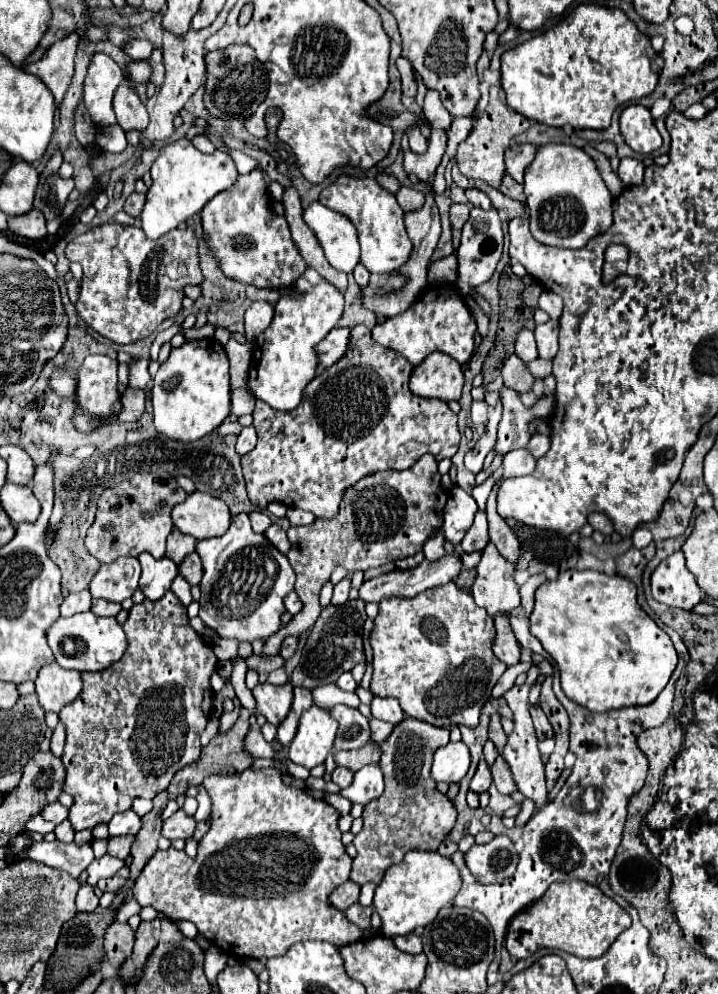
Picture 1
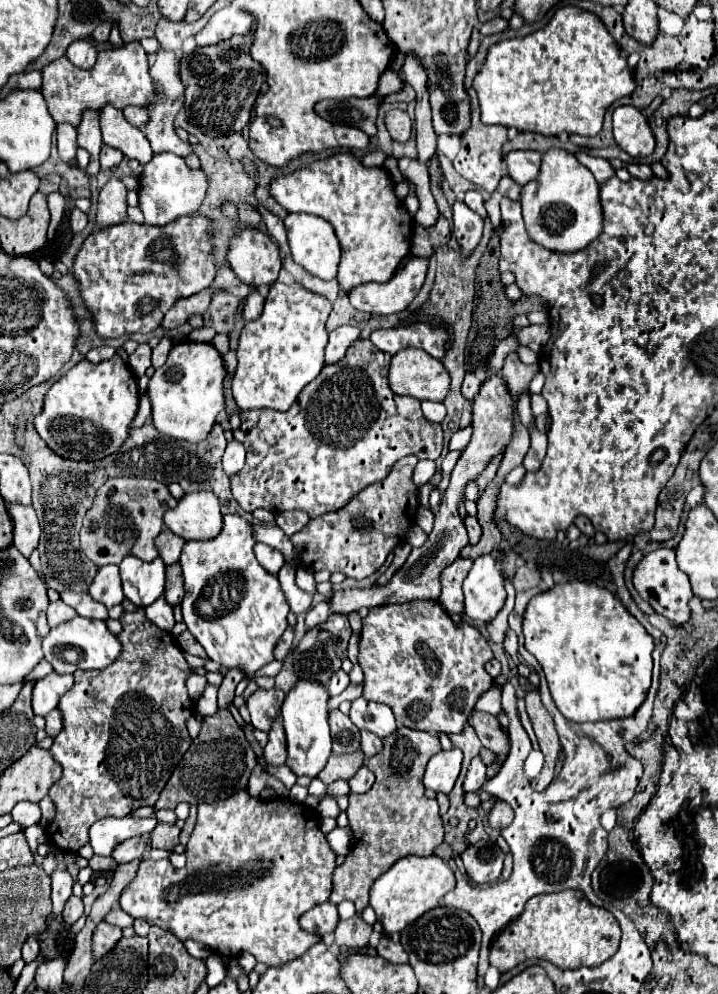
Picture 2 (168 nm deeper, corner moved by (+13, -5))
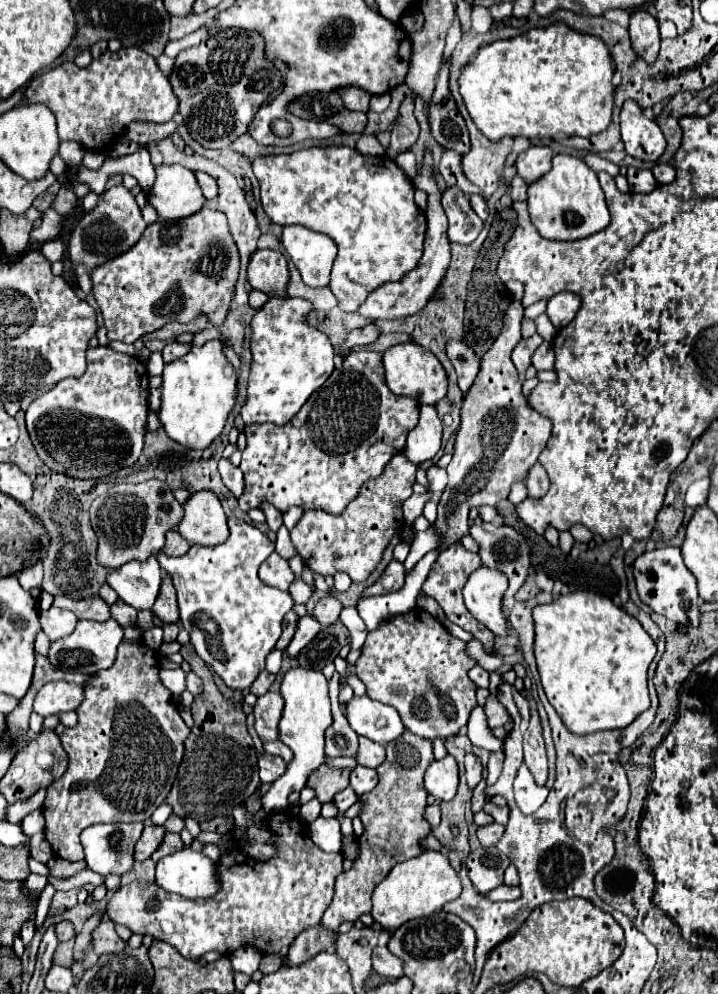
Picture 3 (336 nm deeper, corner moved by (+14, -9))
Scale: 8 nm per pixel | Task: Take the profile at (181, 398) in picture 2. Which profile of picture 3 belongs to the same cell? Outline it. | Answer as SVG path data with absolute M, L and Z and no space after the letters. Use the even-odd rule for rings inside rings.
M211 340L203 346L191 346L185 356L171 362L163 370L163 386L161 386L161 410L159 420L167 436L179 442L185 448L207 448L223 430L229 412L237 404L237 372L227 362L223 354L223 344L219 340Z

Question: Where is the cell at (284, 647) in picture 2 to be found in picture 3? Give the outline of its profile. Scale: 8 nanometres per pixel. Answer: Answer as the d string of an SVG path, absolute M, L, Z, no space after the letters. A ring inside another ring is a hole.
M293 610L283 618L283 634L281 634L279 642L277 642L277 648L279 650L285 650L287 644L291 642L293 634L295 634L295 628L297 628L297 620L299 620L299 616Z

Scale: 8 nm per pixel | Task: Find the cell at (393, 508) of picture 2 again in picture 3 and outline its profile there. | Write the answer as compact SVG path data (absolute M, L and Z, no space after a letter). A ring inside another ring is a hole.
M403 454L393 456L393 460L385 466L385 472L377 478L367 480L353 504L349 504L341 514L307 510L291 530L291 542L305 564L321 576L345 572L353 582L365 582L381 562L383 550L387 548L393 534L403 528L401 504L413 494L415 468L417 466Z

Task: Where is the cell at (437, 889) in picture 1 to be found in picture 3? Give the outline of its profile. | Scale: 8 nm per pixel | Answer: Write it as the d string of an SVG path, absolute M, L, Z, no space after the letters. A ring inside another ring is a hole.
M427 850L415 858L409 858L393 866L387 878L373 892L371 916L373 922L377 922L381 928L385 928L387 932L395 932L407 920L423 918L441 910L445 902L459 898L459 894L461 894L461 880L453 870L453 866L449 864L447 854L439 850Z

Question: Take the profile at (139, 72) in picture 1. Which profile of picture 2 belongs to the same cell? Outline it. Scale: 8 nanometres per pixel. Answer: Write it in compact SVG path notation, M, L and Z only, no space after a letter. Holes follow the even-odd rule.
M130 42L122 48L100 52L92 70L80 70L72 66L66 56L54 60L44 68L42 94L56 124L70 122L78 126L84 108L98 110L104 104L112 104L120 110L128 104L146 106L154 98L154 84L148 74L148 60L144 48L138 42Z

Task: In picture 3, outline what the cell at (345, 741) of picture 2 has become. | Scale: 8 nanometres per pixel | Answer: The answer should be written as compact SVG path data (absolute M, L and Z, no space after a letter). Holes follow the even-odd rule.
M339 674L329 680L329 696L333 706L333 724L325 730L325 756L355 756L357 754L357 734L349 726L341 704L339 704Z

